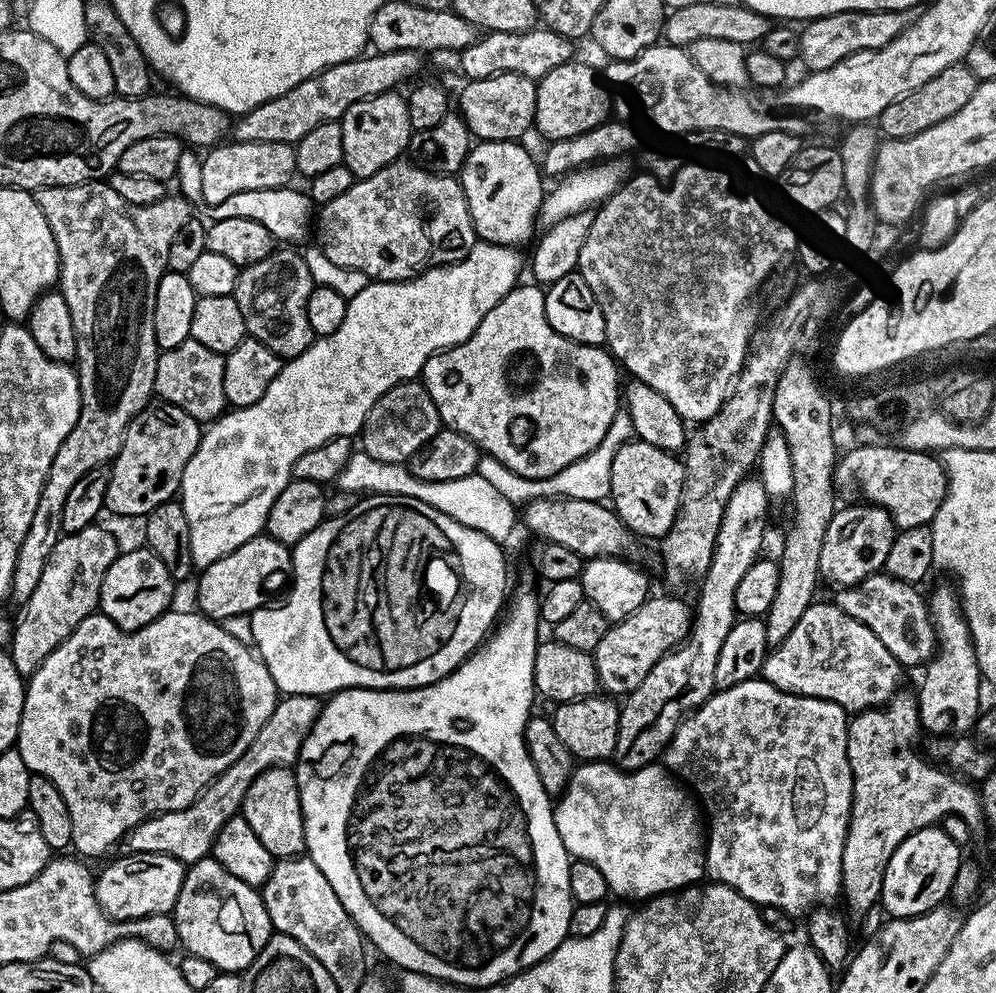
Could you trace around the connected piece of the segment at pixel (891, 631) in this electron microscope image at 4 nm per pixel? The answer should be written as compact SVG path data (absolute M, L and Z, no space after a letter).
M873 574L865 577L859 584L837 591L834 600L843 612L850 614L850 618L861 620L880 639L882 646L890 650L897 664L923 665L926 660L924 640L931 641L934 633L925 597L920 597L916 590L913 585L896 580L893 576Z

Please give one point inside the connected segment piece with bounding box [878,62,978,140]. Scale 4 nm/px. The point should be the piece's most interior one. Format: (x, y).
(949, 90)

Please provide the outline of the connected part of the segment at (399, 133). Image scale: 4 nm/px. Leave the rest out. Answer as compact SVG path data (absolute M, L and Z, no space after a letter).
M399 91L383 92L374 98L354 102L354 106L350 106L350 110L346 110L339 121L342 126L343 164L357 178L378 174L378 170L387 164L395 164L408 151L408 143L413 134L410 110L407 99Z

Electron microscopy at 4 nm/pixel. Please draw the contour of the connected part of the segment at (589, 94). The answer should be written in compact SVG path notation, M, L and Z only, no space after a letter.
M569 62L558 66L558 70L550 70L550 74L537 83L534 128L545 136L545 141L565 140L586 134L586 130L594 130L594 126L609 119L610 93L607 87L590 65L576 63Z

